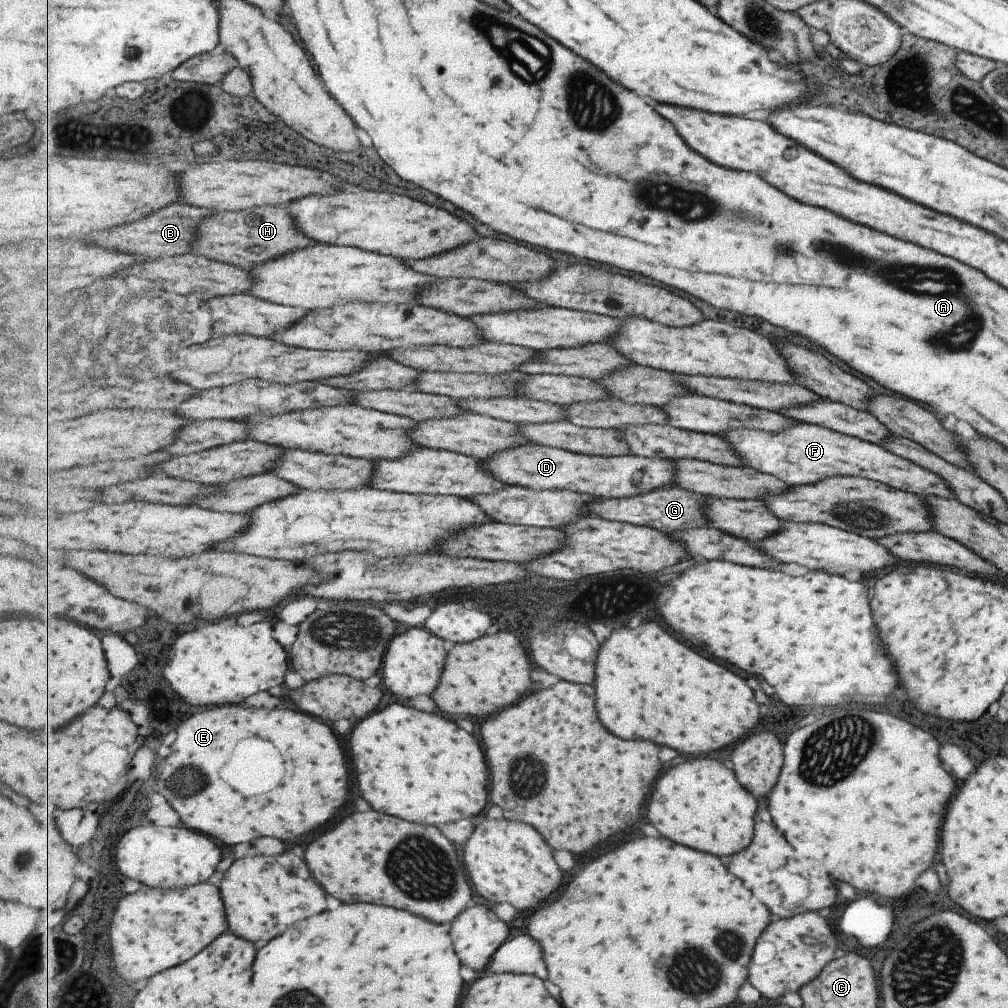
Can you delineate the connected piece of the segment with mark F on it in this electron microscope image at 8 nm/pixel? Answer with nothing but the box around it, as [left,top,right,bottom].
[720,423,955,499]

